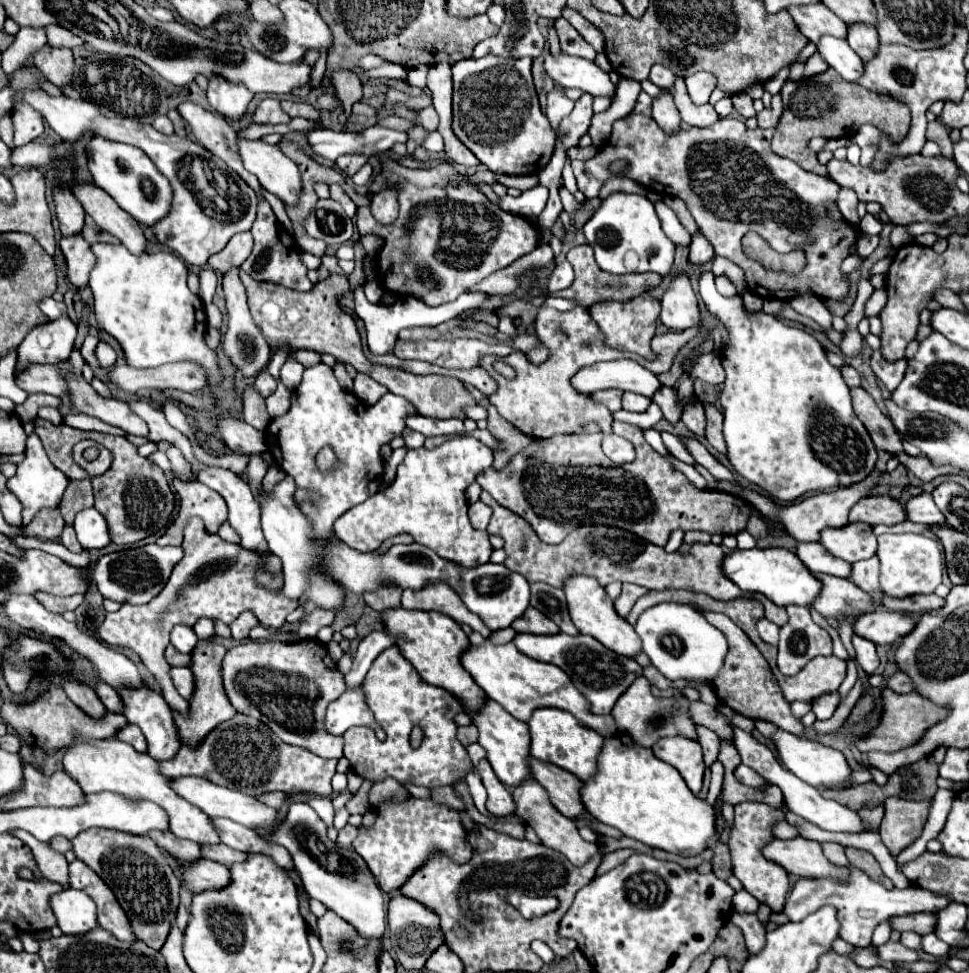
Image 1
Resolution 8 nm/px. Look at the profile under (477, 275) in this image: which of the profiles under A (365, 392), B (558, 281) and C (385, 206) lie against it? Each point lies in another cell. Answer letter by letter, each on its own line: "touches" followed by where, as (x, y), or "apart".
A: apart
B: apart
C: touches (397, 202)

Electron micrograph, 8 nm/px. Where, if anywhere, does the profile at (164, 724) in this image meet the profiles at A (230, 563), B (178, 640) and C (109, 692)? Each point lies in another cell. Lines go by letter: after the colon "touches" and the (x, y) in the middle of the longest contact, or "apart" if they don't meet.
A: touches (165, 701)
B: apart
C: touches (121, 700)

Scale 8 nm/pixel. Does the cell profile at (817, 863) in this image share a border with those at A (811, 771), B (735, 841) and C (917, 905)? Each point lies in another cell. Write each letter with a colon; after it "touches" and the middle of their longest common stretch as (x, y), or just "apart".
A: apart
B: touches (766, 843)
C: touches (828, 876)

